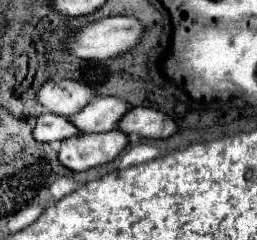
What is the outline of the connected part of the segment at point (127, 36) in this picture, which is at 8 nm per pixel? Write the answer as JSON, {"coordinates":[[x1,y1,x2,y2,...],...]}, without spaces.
{"coordinates":[[113,16,93,22,77,32,77,36,63,46,79,56,93,60,107,60,131,52,145,36,145,24,137,18]]}

